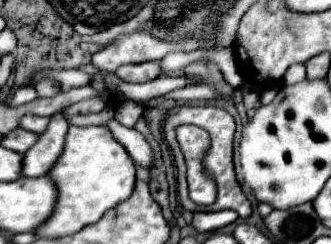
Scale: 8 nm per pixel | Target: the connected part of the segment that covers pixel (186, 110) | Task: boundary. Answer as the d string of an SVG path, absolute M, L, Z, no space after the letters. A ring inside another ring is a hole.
M179 105L179 107L173 107L169 117L165 119L165 125L163 125L163 135L171 147L171 153L173 153L173 159L175 159L175 165L177 165L177 185L179 185L179 201L183 205L183 209L187 211L221 211L221 209L233 209L239 213L239 217L249 217L251 215L251 203L247 201L247 197L243 195L239 183L237 183L237 177L235 177L235 167L233 167L233 137L235 137L235 119L231 117L231 113L227 113L225 109L219 109L219 107L195 107L195 105ZM183 123L191 123L191 125L197 125L205 131L209 131L209 139L211 139L211 145L203 157L203 169L205 173L215 181L217 185L217 201L209 207L201 207L201 205L193 205L187 197L187 181L185 181L185 161L183 161L183 155L179 151L179 145L175 143L175 129L177 125L183 125Z

